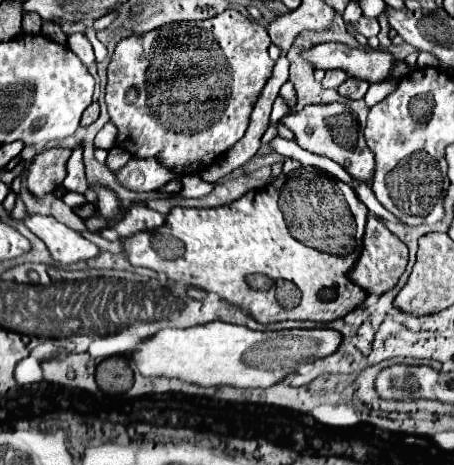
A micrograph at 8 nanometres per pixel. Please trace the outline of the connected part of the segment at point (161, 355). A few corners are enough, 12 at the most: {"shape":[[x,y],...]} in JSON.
{"shape":[[161,329],[143,377],[271,387],[333,355],[335,329]]}

